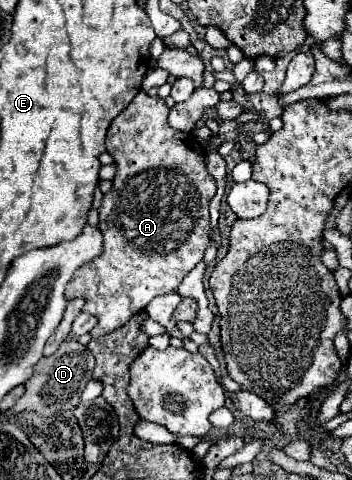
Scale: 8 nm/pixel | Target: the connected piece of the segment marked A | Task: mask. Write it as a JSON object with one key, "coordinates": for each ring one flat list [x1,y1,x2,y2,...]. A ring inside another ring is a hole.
{"coordinates":[[140,90,108,128,106,152,114,158,116,176,98,210,104,250,94,260,82,264,64,290,66,300,84,298,86,304,82,310,98,318,98,324,90,330,92,338,100,338,124,326,136,312,144,310,152,298,174,292,182,278,204,258,204,250,210,242,208,202,216,194,216,180,206,172,204,150,196,136,174,130,168,124,168,112,170,108,160,96,148,96]]}

